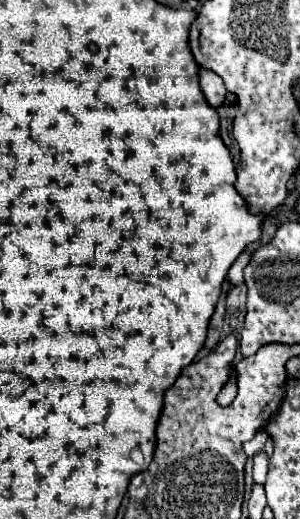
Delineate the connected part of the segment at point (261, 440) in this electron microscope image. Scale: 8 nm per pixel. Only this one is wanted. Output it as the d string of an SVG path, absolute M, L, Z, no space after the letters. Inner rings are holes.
M260 433L260 435L256 435L252 441L246 441L246 443L244 443L244 453L246 453L248 457L254 457L256 453L260 453L260 451L264 449L266 439L268 439L268 435L266 435L266 433Z

